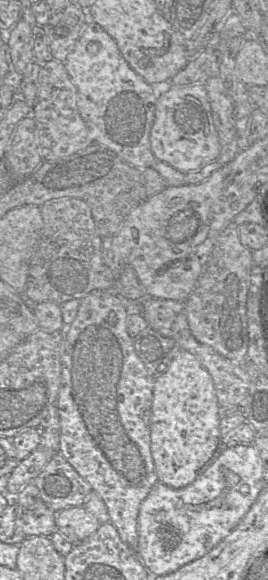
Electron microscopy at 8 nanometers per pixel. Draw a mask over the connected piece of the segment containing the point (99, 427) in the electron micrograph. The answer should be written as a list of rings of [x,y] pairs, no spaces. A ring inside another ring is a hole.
[[[112,290],[93,291],[80,300],[74,321],[65,327],[61,355],[62,383],[57,398],[61,434],[58,454],[106,504],[110,522],[133,550],[138,544],[141,503],[158,482],[150,449],[150,417],[155,379],[137,355],[126,328],[128,314]]]

